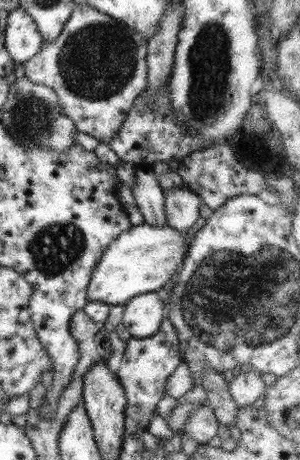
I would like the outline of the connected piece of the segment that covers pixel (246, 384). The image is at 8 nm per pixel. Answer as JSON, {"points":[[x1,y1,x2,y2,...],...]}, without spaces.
{"points":[[255,370,249,373,241,372,237,377,233,377,227,390,229,390,231,401,234,401,237,408,251,406,256,399,264,396,263,380,260,373]]}

